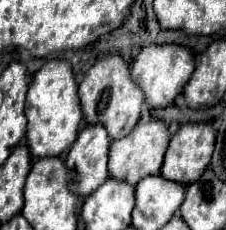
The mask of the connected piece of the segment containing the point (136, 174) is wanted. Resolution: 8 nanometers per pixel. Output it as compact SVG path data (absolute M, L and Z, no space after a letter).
M150 117L148 121L138 121L136 127L122 139L114 139L110 145L110 161L108 161L108 173L114 179L122 179L130 185L136 185L144 175L160 173L164 153L170 141L170 131L162 119Z

